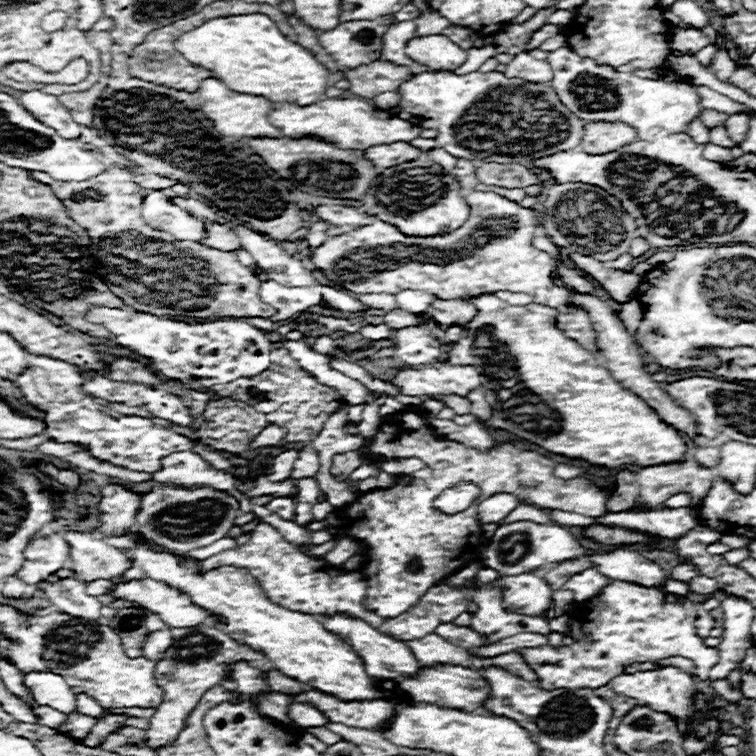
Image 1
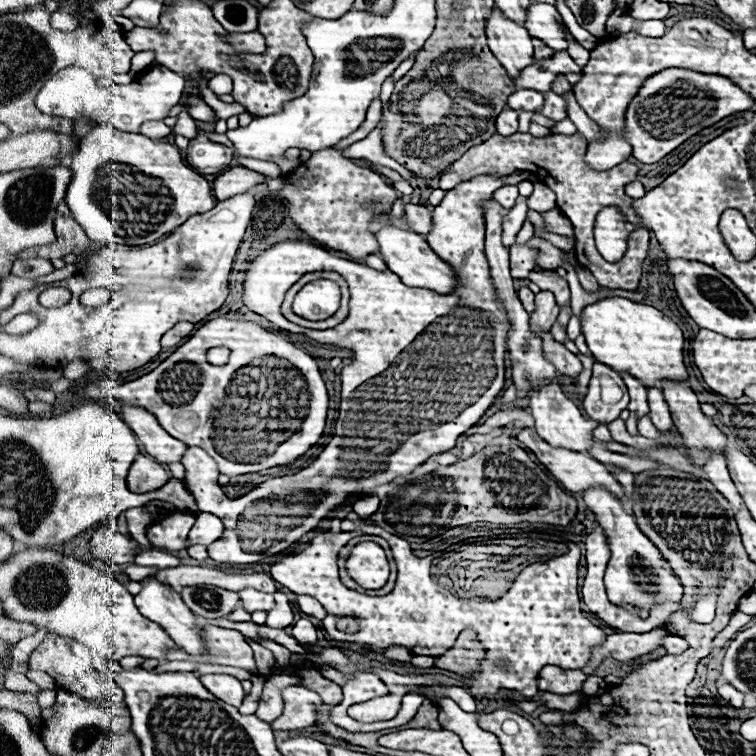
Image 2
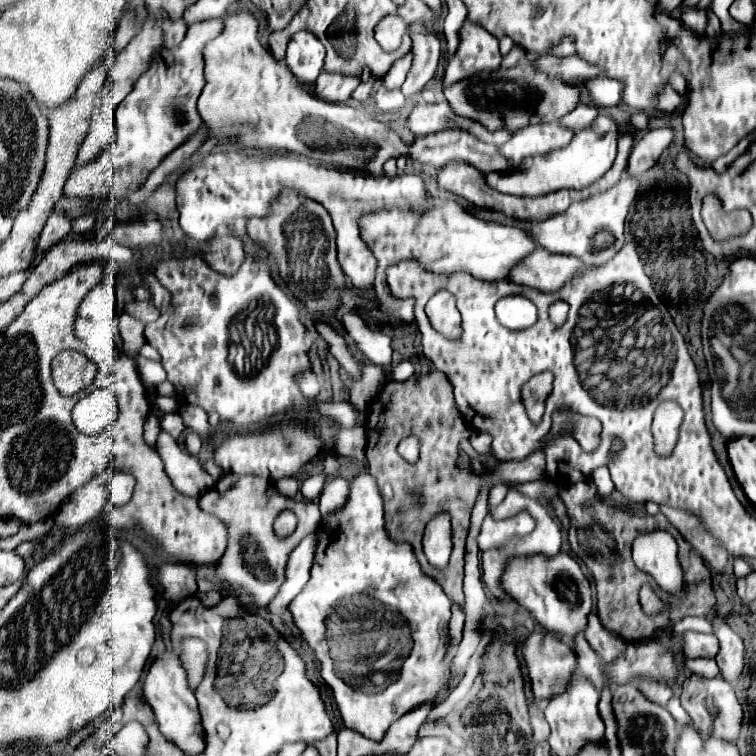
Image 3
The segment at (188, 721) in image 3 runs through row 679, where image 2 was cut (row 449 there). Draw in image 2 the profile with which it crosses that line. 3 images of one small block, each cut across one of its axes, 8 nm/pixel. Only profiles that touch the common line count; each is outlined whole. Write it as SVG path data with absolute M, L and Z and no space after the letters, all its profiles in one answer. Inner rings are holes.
M122 404L122 418L126 420L126 424L130 424L136 438L144 446L144 450L150 456L154 456L156 462L170 464L170 462L180 462L182 460L188 446L182 444L180 440L172 438L158 424L158 420L152 412L148 412L144 408L138 408L138 406Z

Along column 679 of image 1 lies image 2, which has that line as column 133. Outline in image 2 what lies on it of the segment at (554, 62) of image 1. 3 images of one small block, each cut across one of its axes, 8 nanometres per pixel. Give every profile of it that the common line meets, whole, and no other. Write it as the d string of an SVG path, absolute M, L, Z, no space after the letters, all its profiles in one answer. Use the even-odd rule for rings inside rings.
M154 64L136 78L132 84L126 86L98 86L92 80L92 74L86 74L80 66L68 66L60 72L56 72L38 92L36 106L40 112L60 118L78 120L88 118L94 124L112 124L118 130L124 132L138 132L140 126L146 120L164 120L168 118L168 112L180 102L184 92L184 78L172 72L170 68L164 68L160 64Z

